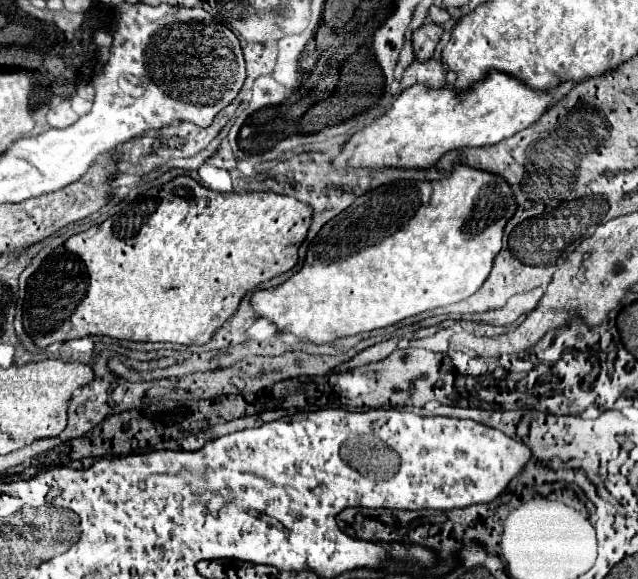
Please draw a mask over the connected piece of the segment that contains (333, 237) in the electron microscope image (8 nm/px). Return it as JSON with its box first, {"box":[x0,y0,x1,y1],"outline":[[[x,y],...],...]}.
{"box":[251,165,515,345],"outline":[[[455,165],[451,175],[447,179],[441,179],[441,181],[397,181],[397,183],[381,185],[373,191],[367,191],[353,205],[349,205],[337,217],[327,221],[321,227],[321,231],[315,235],[311,245],[307,247],[303,267],[293,277],[289,277],[285,283],[281,283],[279,287],[255,291],[251,295],[251,307],[253,307],[257,317],[269,319],[277,327],[277,333],[281,333],[281,335],[291,333],[301,341],[325,345],[325,343],[331,343],[339,337],[357,335],[357,333],[373,331],[373,329],[379,329],[379,327],[389,327],[389,325],[393,325],[401,319],[407,319],[411,315],[417,315],[417,313],[423,313],[423,311],[429,311],[429,309],[435,309],[435,307],[459,303],[459,301],[471,297],[481,287],[481,283],[489,277],[493,259],[501,251],[503,227],[509,221],[509,217],[513,217],[513,213],[515,213],[515,203],[513,203],[513,195],[511,195],[509,185],[497,175],[489,175],[485,171],[479,171],[479,169],[473,169],[473,167],[467,167],[467,165]]]}

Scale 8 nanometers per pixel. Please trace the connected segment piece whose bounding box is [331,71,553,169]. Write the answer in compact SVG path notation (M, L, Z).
M489 71L477 87L461 95L453 95L449 87L427 89L425 85L411 85L401 91L385 115L353 133L331 165L335 169L429 169L447 151L485 147L509 139L533 125L553 105L553 93L533 91L517 81L507 73Z

